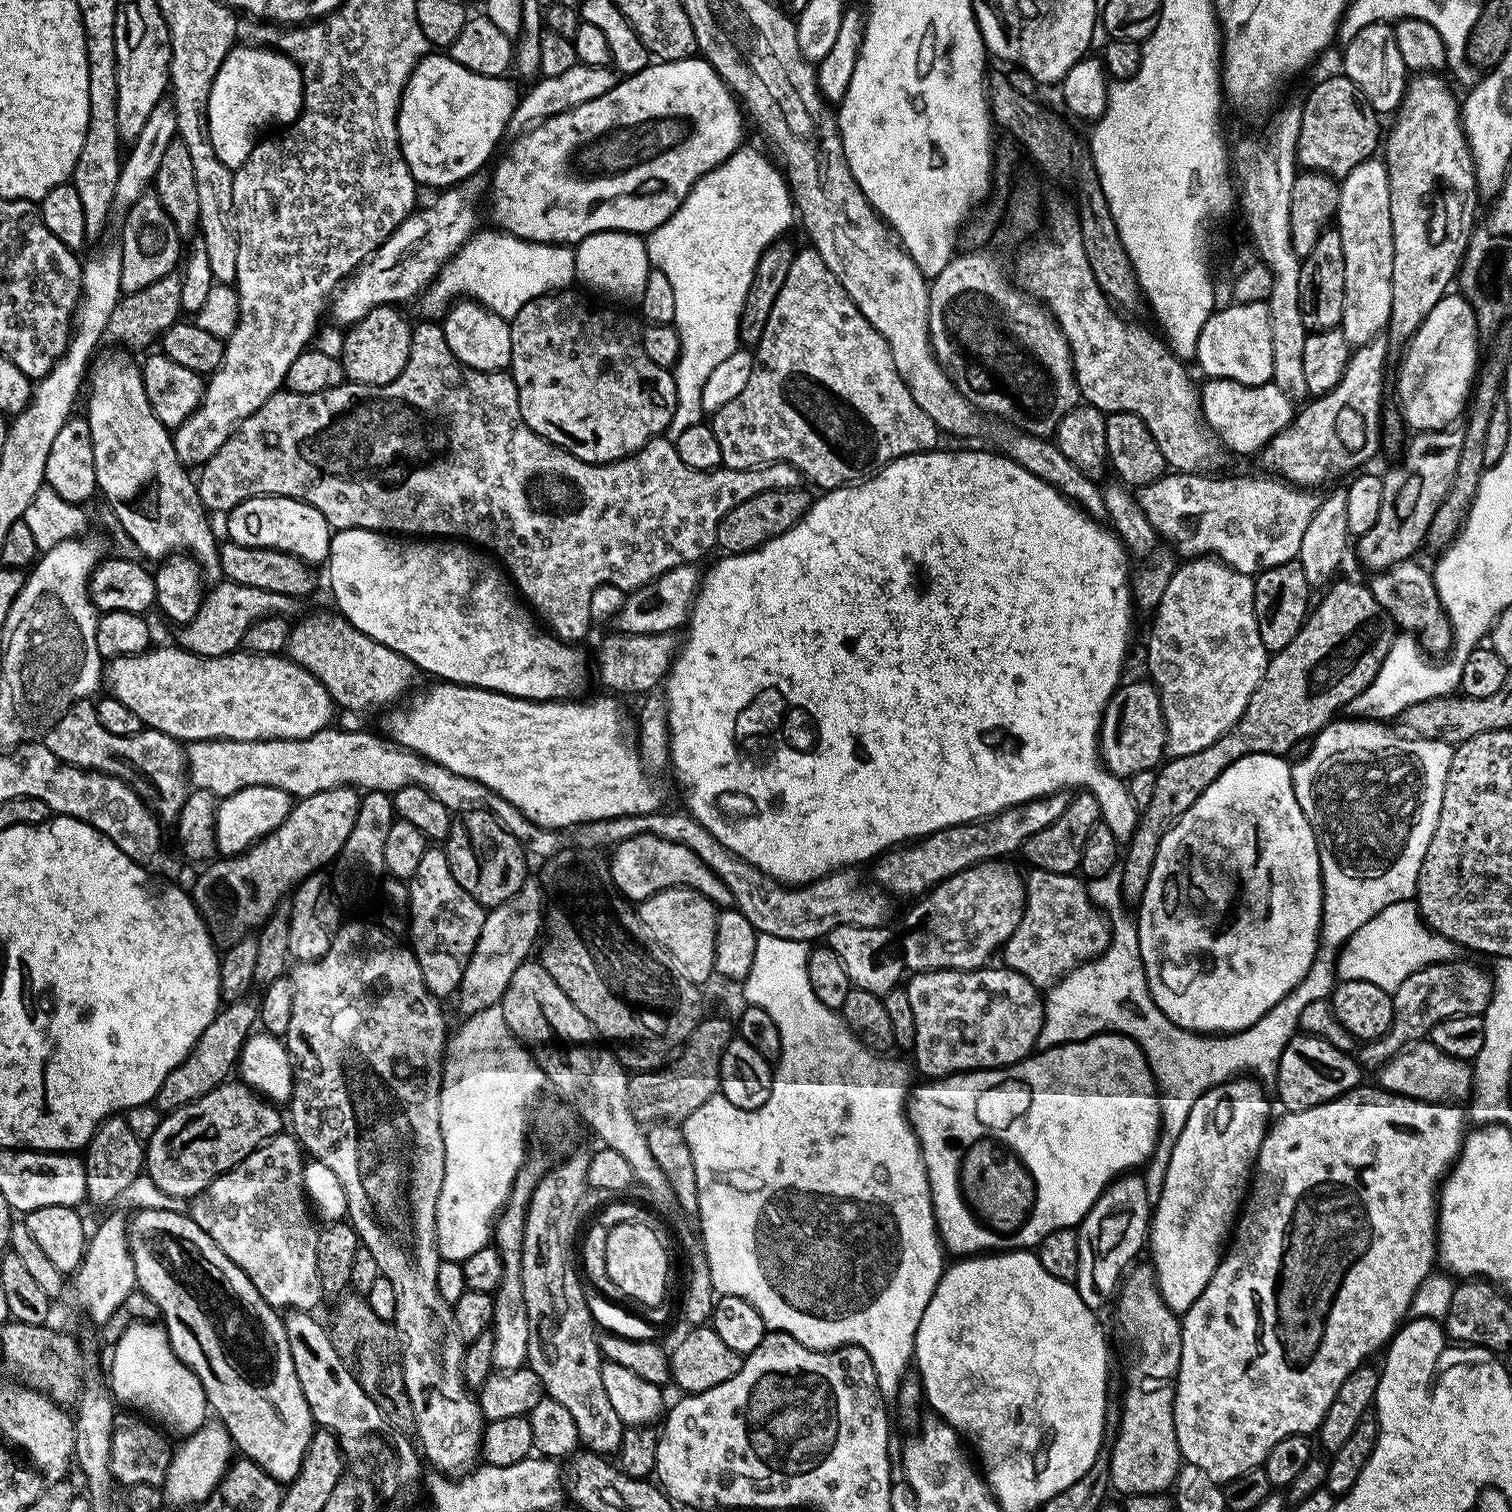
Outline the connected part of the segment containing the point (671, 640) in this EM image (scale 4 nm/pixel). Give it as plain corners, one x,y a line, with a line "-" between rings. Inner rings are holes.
617,631
616,636
608,636
600,644
594,656
594,668
600,671
600,680
613,693
637,692
643,694
655,684
661,683
668,675
674,655
678,650
677,637
671,632
654,634
630,634

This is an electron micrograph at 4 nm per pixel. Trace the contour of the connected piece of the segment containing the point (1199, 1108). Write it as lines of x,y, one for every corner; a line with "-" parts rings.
1233,1078
1206,1090
1206,1094
1194,1102
1194,1110
1190,1110
1190,1118
1186,1118
1182,1134
1178,1134
1174,1154
1170,1154
1162,1198
1158,1198
1158,1206
1150,1221
1150,1263
1156,1269
1156,1284
1166,1306
1177,1314
1188,1312
1206,1290
1214,1270
1221,1262
1225,1241
1229,1239
1242,1211
1250,1188
1248,1175
1253,1171
1256,1155
1270,1127
1268,1096
1260,1088
1263,1088
1261,1081
1255,1078

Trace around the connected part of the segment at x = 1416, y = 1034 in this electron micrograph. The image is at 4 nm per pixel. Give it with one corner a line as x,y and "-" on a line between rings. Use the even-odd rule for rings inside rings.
1457,958
1448,960
1445,964
1426,966
1414,974
1410,974
1410,978
1406,978
1406,982
1402,982
1402,986
1398,986
1398,990
1392,993
1394,1022
1390,1026
1390,1030
1386,1030
1386,1034
1382,1034
1382,1038
1365,1040
1359,1045
1358,1063
1361,1069
1379,1070
1386,1062
1393,1060
1403,1048
1407,1048
1410,1044
1421,1043
1431,1033
1432,1027
1446,1018
1451,1016
1479,1016
1484,1013
1492,997
1493,973
1491,971
1483,972
1478,965
1471,964
1470,961
1464,959

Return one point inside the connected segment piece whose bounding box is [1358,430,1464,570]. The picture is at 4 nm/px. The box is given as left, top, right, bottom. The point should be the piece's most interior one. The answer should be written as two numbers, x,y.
1412,490

